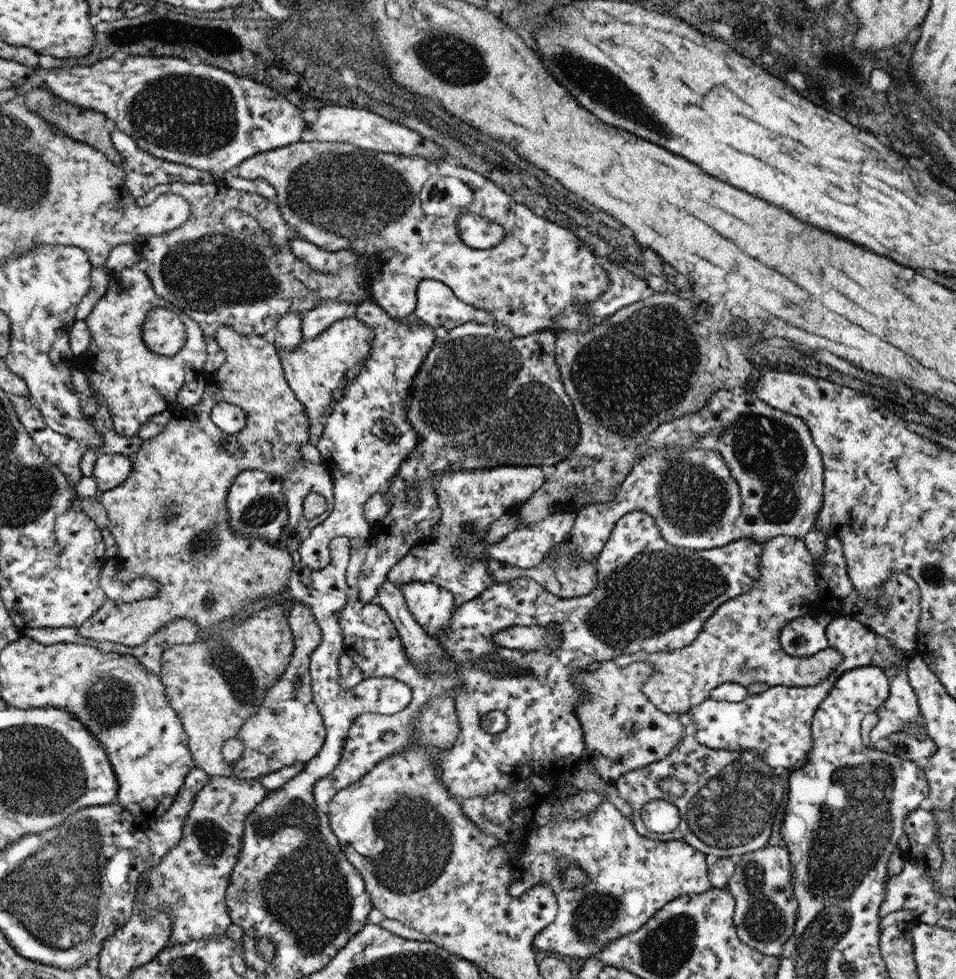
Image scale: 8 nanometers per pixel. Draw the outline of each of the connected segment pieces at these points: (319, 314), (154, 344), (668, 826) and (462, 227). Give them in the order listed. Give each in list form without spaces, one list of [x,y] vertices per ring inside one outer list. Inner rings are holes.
[[[320,300],[316,306],[303,316],[303,338],[314,340],[318,334],[322,334],[326,328],[330,328],[334,322],[350,318],[357,313],[357,305],[348,302],[336,302],[336,300]]]
[[[152,308],[142,324],[142,339],[148,349],[171,357],[179,354],[187,344],[186,326],[179,311],[168,308]]]
[[[654,800],[641,808],[641,818],[649,832],[664,834],[676,830],[682,817],[674,803],[664,800]]]
[[[462,214],[457,225],[462,241],[475,249],[494,248],[504,240],[504,227],[476,214]]]

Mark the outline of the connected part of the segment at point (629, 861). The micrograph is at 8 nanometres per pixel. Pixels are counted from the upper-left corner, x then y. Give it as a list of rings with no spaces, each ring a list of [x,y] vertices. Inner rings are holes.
[[[604,800],[594,812],[580,816],[580,820],[550,820],[541,827],[534,828],[525,838],[525,849],[518,859],[511,859],[512,883],[509,887],[510,895],[519,897],[526,894],[538,884],[548,884],[557,898],[557,916],[554,922],[540,930],[532,946],[538,950],[546,950],[554,954],[586,959],[595,956],[604,945],[616,940],[632,931],[637,931],[650,918],[654,917],[668,902],[686,894],[702,894],[711,890],[710,880],[707,878],[708,866],[705,855],[681,840],[660,841],[642,836],[624,817],[620,810],[610,801]],[[576,865],[589,875],[589,884],[575,887],[572,891],[564,889],[561,870],[565,866]]]

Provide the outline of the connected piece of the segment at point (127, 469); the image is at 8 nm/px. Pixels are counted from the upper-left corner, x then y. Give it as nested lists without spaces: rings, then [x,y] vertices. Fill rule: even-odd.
[[[104,453],[97,456],[93,477],[98,490],[103,494],[119,487],[134,474],[134,460],[122,453]]]

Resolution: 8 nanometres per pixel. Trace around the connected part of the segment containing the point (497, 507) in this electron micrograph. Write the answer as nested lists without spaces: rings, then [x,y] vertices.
[[[504,465],[492,468],[452,471],[447,469],[432,481],[433,492],[437,497],[442,518],[432,537],[422,540],[409,550],[387,574],[387,580],[394,584],[408,584],[412,581],[434,582],[454,594],[454,609],[461,604],[480,596],[490,585],[492,570],[488,568],[490,554],[476,560],[459,556],[462,546],[470,546],[488,534],[492,522],[502,515],[515,513],[519,504],[529,500],[546,482],[541,467],[524,465]]]

